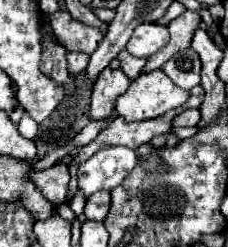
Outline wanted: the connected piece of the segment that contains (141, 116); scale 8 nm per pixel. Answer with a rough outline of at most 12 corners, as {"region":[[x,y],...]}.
{"region":[[155,69],[131,81],[115,109],[145,121],[185,105],[179,89]]}

